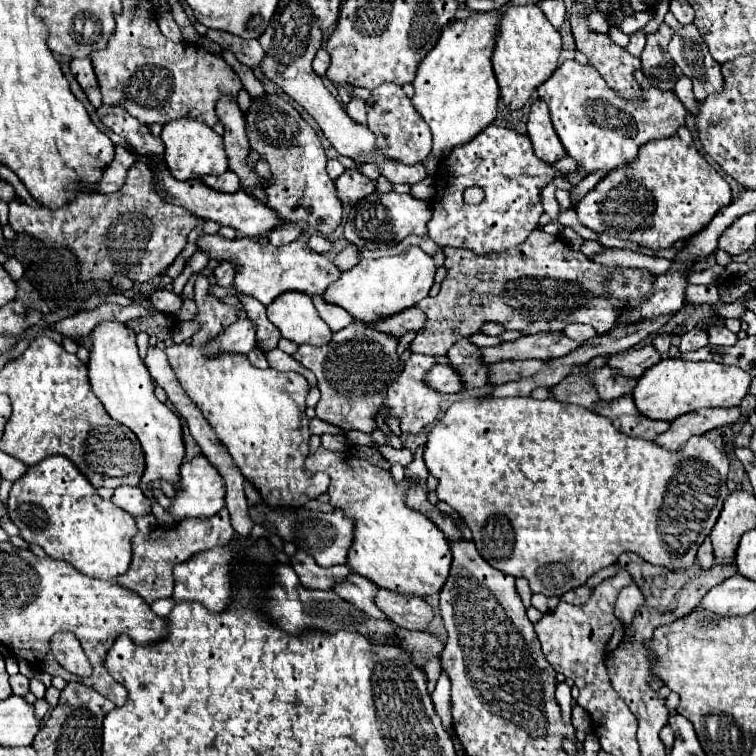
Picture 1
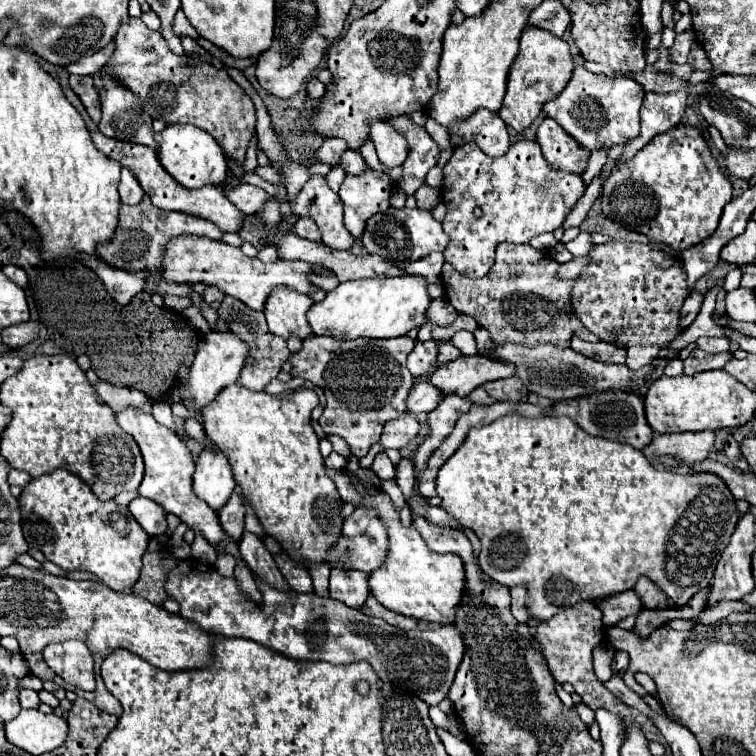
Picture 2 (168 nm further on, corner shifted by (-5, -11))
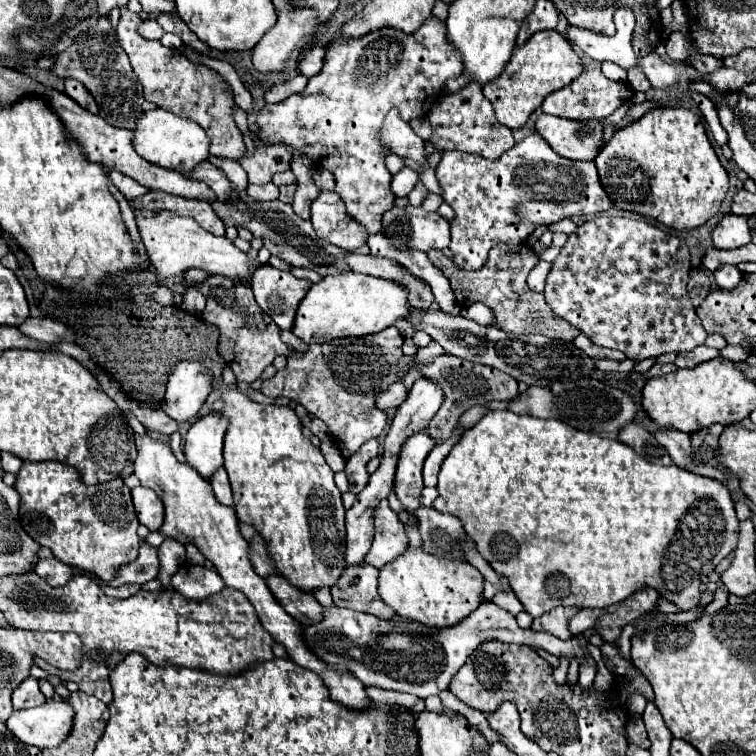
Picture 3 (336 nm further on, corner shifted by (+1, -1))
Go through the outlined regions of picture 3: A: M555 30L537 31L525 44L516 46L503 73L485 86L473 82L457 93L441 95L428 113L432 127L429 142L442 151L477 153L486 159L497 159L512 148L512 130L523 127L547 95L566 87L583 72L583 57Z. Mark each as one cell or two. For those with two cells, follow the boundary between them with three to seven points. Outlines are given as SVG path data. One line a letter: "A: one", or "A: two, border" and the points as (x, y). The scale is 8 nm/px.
A: two, border (482, 86), (482, 94), (492, 106), (496, 118), (511, 130)

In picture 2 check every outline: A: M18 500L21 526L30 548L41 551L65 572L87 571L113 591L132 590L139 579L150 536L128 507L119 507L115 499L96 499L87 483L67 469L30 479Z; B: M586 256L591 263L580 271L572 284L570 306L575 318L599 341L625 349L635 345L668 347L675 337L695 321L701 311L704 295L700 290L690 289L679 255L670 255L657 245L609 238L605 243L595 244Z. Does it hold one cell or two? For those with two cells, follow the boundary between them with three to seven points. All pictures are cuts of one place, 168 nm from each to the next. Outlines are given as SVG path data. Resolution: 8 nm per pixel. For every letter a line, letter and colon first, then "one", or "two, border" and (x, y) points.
A: one
B: two, border (691, 289), (687, 293), (679, 313), (679, 325), (683, 329)

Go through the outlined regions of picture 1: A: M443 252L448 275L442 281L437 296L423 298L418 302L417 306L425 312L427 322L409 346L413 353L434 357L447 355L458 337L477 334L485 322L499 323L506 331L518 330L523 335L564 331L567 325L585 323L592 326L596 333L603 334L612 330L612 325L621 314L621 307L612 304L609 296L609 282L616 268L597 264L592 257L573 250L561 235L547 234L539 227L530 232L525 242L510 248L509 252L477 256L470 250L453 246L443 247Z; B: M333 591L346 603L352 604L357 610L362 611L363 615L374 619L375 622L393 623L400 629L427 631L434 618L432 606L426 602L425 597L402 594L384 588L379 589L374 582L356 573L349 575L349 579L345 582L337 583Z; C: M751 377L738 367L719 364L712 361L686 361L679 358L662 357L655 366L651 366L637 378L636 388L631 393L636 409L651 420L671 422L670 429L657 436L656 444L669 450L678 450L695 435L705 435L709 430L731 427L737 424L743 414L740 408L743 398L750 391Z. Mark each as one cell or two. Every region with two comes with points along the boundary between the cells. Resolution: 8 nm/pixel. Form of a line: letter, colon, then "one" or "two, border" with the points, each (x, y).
A: one
B: two, border (378, 588), (374, 596), (374, 603), (391, 622)
C: two, border (739, 406), (705, 407), (688, 413), (682, 413), (670, 421)

